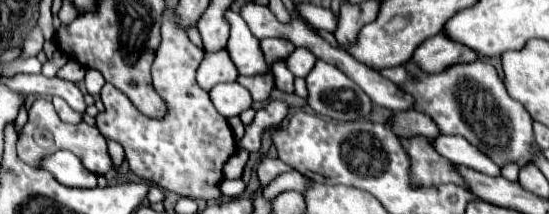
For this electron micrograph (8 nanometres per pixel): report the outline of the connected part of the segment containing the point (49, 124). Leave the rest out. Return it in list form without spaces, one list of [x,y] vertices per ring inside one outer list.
[[[39,98],[33,102],[33,106],[29,108],[29,120],[27,124],[23,126],[21,134],[19,134],[19,140],[17,140],[17,156],[27,162],[29,166],[37,166],[39,168],[39,162],[47,156],[47,154],[55,154],[57,150],[69,150],[73,154],[79,156],[79,160],[83,162],[83,166],[87,166],[87,170],[91,170],[93,174],[107,174],[115,164],[109,156],[109,150],[107,150],[107,140],[101,136],[101,132],[95,128],[95,126],[89,126],[85,122],[79,122],[79,124],[67,124],[63,122],[53,104],[45,98]]]

